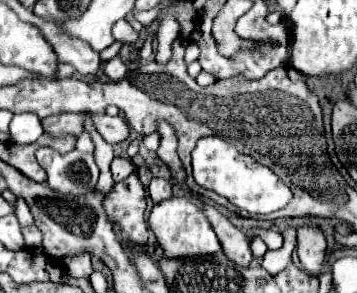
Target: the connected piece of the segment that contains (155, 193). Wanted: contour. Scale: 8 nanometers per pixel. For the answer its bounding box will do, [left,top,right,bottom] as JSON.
[149,179,171,203]

